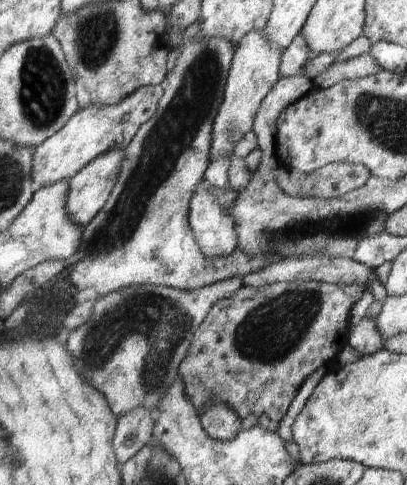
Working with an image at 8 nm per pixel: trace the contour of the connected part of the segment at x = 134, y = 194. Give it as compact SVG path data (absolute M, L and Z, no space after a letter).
M169 29L169 41L176 49L174 67L170 75L162 81L164 95L157 104L158 110L138 129L137 136L124 151L122 171L105 208L82 231L82 243L75 258L69 262L68 281L76 291L93 287L98 296L106 297L114 291L134 285L164 286L182 291L200 289L232 277L250 275L270 263L284 261L276 253L254 253L248 255L235 247L230 255L214 257L211 263L204 259L197 247L196 239L189 228L189 200L198 181L208 164L210 147L210 127L216 115L216 109L222 99L224 79L228 75L229 65L235 49L222 37L188 38L180 35L183 29Z

